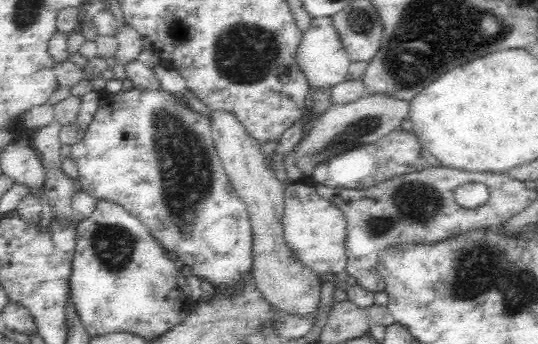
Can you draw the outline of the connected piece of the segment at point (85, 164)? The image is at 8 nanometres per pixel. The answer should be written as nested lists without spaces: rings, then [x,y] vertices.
[[[129,85],[118,94],[103,92],[96,114],[92,117],[92,121],[88,123],[82,140],[78,140],[76,144],[71,145],[69,157],[77,165],[77,173],[79,174],[77,179],[80,180],[81,188],[84,191],[94,195],[96,199],[106,197],[106,199],[114,199],[114,201],[124,205],[130,211],[130,214],[134,215],[148,229],[152,238],[155,238],[165,247],[166,252],[171,253],[173,257],[178,257],[186,266],[191,268],[192,275],[202,277],[208,284],[212,284],[215,292],[221,294],[220,297],[227,298],[227,300],[236,300],[236,298],[242,296],[244,288],[253,282],[253,238],[248,211],[245,209],[245,204],[241,201],[241,198],[234,192],[228,175],[225,174],[223,164],[213,142],[210,120],[187,106],[174,106],[167,100],[168,95],[169,93],[163,89],[162,92],[147,92]]]

